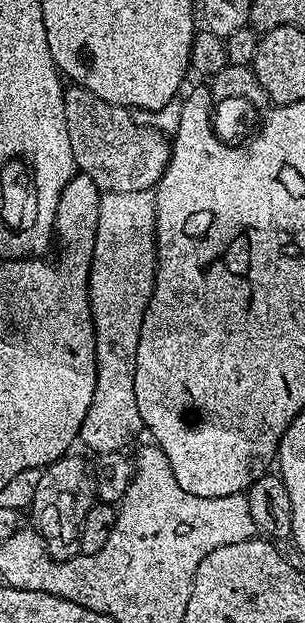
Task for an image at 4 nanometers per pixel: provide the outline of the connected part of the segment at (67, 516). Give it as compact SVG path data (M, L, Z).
M68 453L55 463L42 468L37 478L37 489L29 508L30 526L41 537L43 548L54 559L74 559L80 554L79 531L85 517L97 502L92 468L81 456Z

